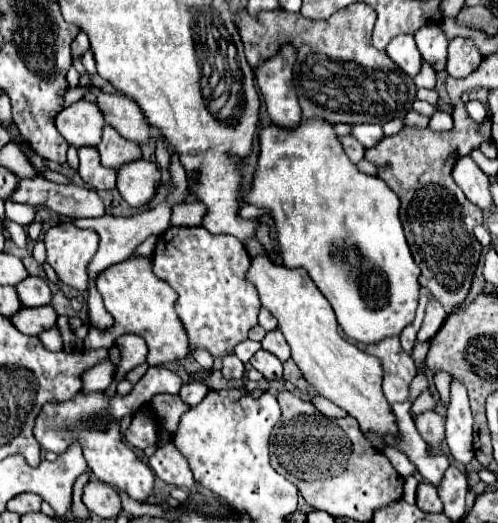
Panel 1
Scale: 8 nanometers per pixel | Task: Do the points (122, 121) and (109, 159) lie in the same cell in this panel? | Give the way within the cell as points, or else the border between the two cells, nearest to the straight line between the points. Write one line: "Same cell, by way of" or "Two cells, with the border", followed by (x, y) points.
Two cells, with the border (105, 125), (111, 126), (124, 138), (133, 140), (141, 146)

